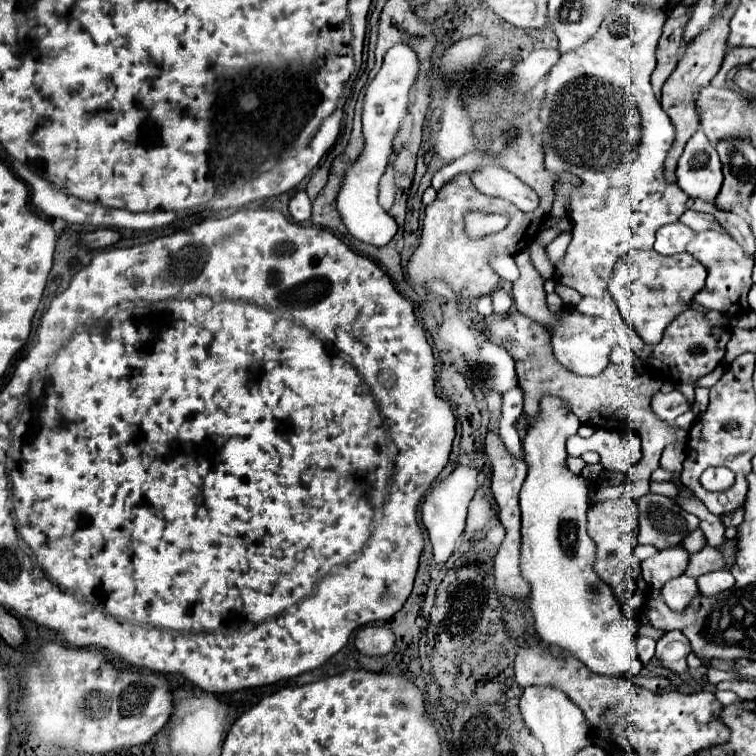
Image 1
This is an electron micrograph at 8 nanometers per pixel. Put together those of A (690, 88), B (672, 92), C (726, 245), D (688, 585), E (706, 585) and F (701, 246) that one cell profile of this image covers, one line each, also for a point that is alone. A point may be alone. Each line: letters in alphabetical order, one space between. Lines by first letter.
A B
C F
D
E

